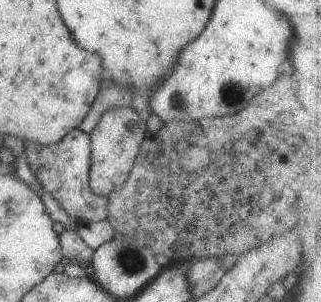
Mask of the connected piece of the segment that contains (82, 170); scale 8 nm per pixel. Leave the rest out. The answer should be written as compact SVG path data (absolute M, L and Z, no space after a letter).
M79 128L72 129L59 143L44 146L37 142L26 142L24 155L32 173L42 185L44 191L51 193L58 201L61 209L78 222L100 222L108 219L109 200L105 196L97 196L90 188L91 140Z

